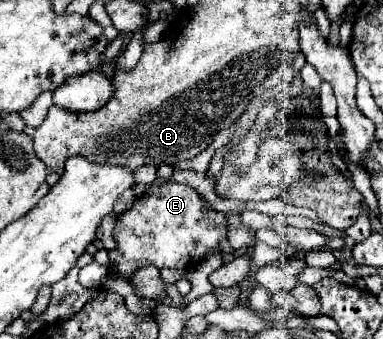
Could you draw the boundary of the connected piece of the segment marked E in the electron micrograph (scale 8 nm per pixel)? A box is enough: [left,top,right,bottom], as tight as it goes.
[109,183,227,279]

